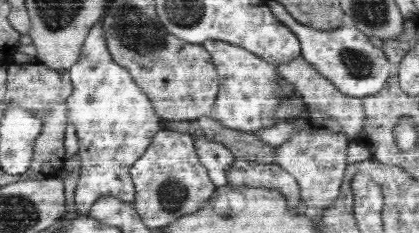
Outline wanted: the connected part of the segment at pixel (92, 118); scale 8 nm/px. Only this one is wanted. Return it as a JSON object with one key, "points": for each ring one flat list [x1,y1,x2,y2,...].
{"points":[[98,20,90,28,80,58,68,71,73,84,73,91,66,100,67,119,69,124,75,126,79,142,78,157,81,160,81,169,74,194,78,212,89,214,92,204,104,195,110,195,118,198,118,200,134,204,135,185,130,174,130,168,146,152,154,134,161,130,163,121,156,115,156,110,154,110,150,99,134,82,130,71,118,64,110,55,108,47,106,47,105,31,101,20]]}

